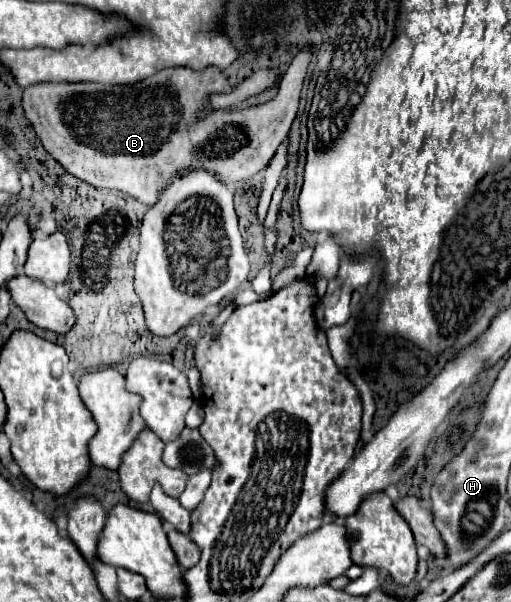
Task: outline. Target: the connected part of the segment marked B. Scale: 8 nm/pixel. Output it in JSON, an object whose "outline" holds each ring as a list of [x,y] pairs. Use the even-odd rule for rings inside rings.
{"outline":[[[303,47],[295,55],[273,101],[245,109],[209,113],[201,121],[197,121],[197,113],[201,111],[201,105],[205,105],[205,97],[209,93],[227,93],[231,89],[227,77],[217,67],[205,67],[201,71],[193,71],[189,67],[167,67],[133,85],[97,85],[85,81],[35,83],[23,89],[23,109],[45,151],[53,155],[53,159],[57,159],[71,175],[95,187],[117,189],[133,195],[145,205],[153,205],[161,193],[161,187],[169,185],[173,175],[183,167],[213,169],[229,187],[263,171],[279,143],[289,135],[311,59],[311,47]]]}

